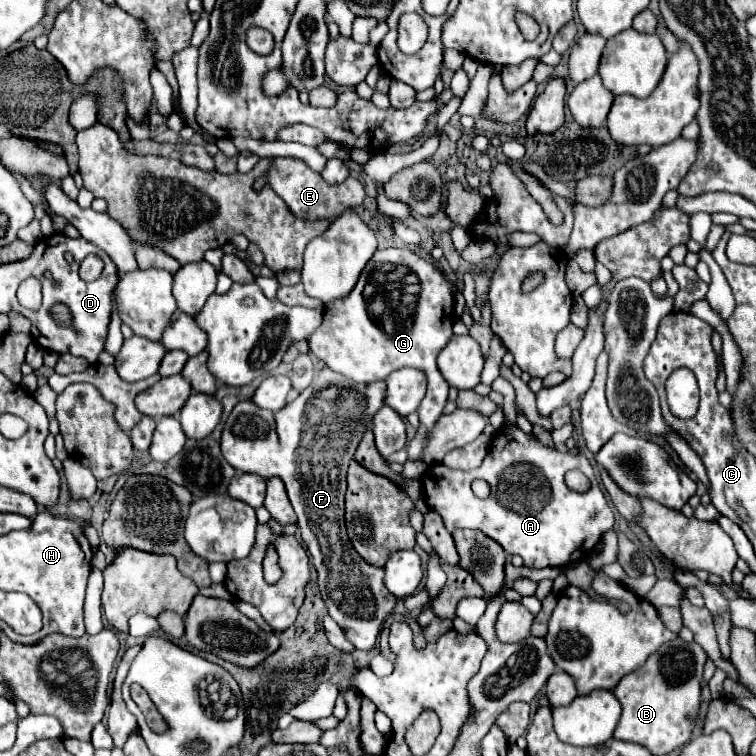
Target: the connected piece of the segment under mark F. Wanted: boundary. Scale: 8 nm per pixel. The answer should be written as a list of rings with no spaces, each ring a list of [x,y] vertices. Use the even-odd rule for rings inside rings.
[[[324,367],[318,373],[318,381],[314,385],[306,387],[298,397],[296,397],[296,417],[300,415],[300,429],[298,433],[292,433],[292,437],[282,445],[278,431],[276,431],[276,419],[270,411],[256,407],[254,401],[240,401],[232,413],[226,419],[224,431],[222,431],[222,455],[236,467],[238,471],[244,473],[256,473],[264,479],[270,477],[280,477],[286,485],[290,503],[298,515],[298,529],[300,535],[312,555],[312,563],[318,571],[318,587],[322,591],[322,599],[326,603],[328,615],[340,625],[344,631],[346,639],[362,651],[370,651],[376,645],[376,637],[380,633],[380,627],[384,619],[394,611],[396,603],[400,601],[396,595],[392,595],[384,587],[384,571],[378,567],[368,565],[352,547],[348,535],[346,535],[346,525],[344,525],[344,493],[346,493],[346,471],[350,465],[350,459],[354,457],[354,451],[358,443],[362,441],[362,435],[368,427],[368,421],[372,421],[372,415],[384,405],[386,397],[386,383],[356,383],[348,381],[344,375],[334,373],[332,369]],[[310,399],[316,399],[316,405],[308,405]]]

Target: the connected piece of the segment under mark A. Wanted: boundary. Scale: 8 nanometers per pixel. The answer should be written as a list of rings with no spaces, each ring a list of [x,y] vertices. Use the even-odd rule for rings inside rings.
[[[508,423],[494,433],[490,451],[478,469],[448,471],[444,465],[436,465],[436,467],[430,467],[430,471],[422,479],[422,483],[424,483],[424,497],[426,497],[428,507],[434,509],[436,513],[440,513],[440,517],[444,519],[444,525],[448,527],[450,533],[454,529],[482,531],[484,535],[488,535],[490,539],[500,543],[502,549],[510,557],[520,555],[524,559],[524,565],[536,567],[536,569],[566,567],[566,565],[580,561],[582,557],[588,557],[592,553],[592,549],[596,547],[598,539],[602,539],[602,535],[606,531],[610,531],[614,525],[614,513],[604,499],[604,493],[594,477],[592,465],[588,463],[588,459],[582,453],[572,455],[572,453],[560,453],[556,449],[550,449],[550,447],[542,445],[532,433],[524,433],[516,425],[508,425]],[[570,469],[578,469],[588,477],[588,481],[590,481],[588,491],[576,493],[564,483],[564,475]],[[474,479],[484,479],[490,485],[490,495],[486,499],[478,499],[470,491],[470,483]]]

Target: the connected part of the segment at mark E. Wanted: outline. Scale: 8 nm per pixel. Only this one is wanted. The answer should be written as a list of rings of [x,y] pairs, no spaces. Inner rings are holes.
[[[276,157],[270,169],[270,175],[266,175],[268,185],[284,199],[284,203],[288,205],[288,209],[302,219],[336,219],[344,209],[348,207],[360,207],[366,193],[364,193],[364,185],[354,179],[348,177],[342,185],[328,185],[320,173],[312,171],[302,159],[294,159],[294,157]]]

